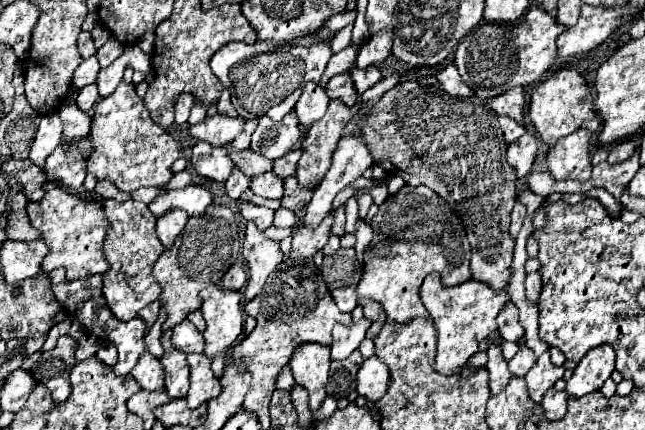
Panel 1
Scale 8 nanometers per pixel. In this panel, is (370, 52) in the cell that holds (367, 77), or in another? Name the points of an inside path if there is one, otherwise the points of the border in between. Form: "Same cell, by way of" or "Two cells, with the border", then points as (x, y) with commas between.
Two cells, with the border (356, 65), (360, 68), (370, 67), (371, 65), (379, 66)

